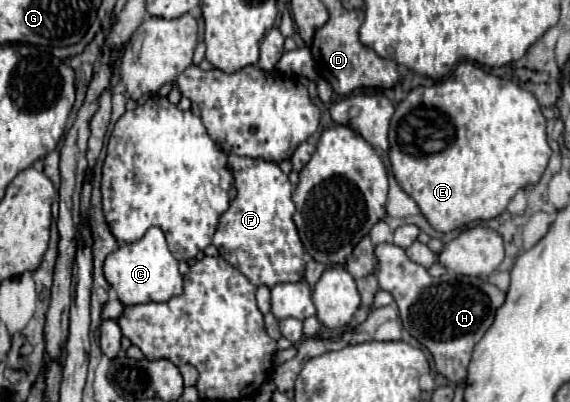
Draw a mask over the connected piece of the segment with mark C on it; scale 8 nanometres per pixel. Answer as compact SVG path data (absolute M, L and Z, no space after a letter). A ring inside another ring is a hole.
M151 227L139 241L121 245L109 259L105 259L105 277L109 285L117 291L117 297L123 305L137 303L165 303L175 295L183 293L183 277L179 273L177 259L171 255L165 233L159 227Z

